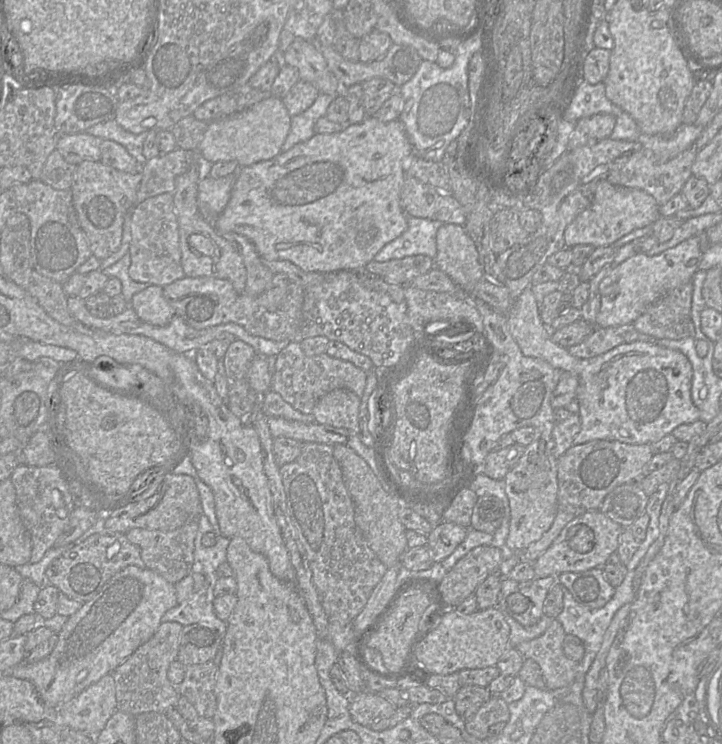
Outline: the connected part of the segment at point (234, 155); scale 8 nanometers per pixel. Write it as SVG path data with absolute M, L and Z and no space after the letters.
M266 98L253 106L227 117L209 122L197 152L213 164L219 161L236 161L240 167L269 160L281 151L290 131L291 116L282 99Z

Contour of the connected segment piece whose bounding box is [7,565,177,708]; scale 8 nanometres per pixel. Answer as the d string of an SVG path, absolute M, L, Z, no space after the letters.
M127 566L115 574L93 599L84 603L68 618L58 634L54 650L47 657L34 663L24 660L7 674L31 682L45 705L58 708L103 676L112 674L142 644L152 638L162 623L162 616L176 605L175 584L169 583L161 575L146 567Z

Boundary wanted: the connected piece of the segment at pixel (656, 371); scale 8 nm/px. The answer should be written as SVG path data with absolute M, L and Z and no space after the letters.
M531 286L517 297L507 313L511 335L525 356L548 362L554 368L577 375L579 385L576 398L580 406L581 430L573 440L574 445L592 440L617 440L628 444L651 444L659 441L681 424L693 423L700 418L700 410L691 397L693 370L688 358L678 350L669 349L647 341L620 344L608 352L592 357L578 358L568 348L555 343L548 327L543 323L537 300Z

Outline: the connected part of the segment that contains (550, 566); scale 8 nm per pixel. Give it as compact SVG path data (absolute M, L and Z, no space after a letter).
M591 510L574 517L550 547L534 562L536 577L558 576L563 572L583 572L602 567L610 555L617 551L623 529L624 527L600 510Z

